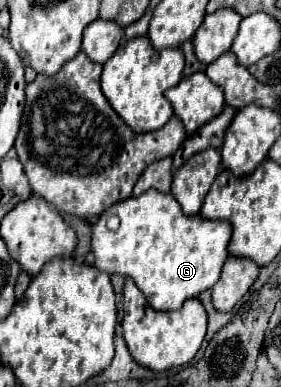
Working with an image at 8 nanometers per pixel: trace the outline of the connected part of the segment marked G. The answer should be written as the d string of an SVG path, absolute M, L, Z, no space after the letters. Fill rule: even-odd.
M148 190L138 198L128 198L110 206L92 226L92 252L96 256L96 268L108 274L118 272L130 276L136 286L144 292L148 304L154 310L172 312L178 310L186 300L198 298L200 292L210 290L222 272L228 258L228 242L232 236L232 224L224 220L206 220L200 214L186 216L178 200L170 192Z

